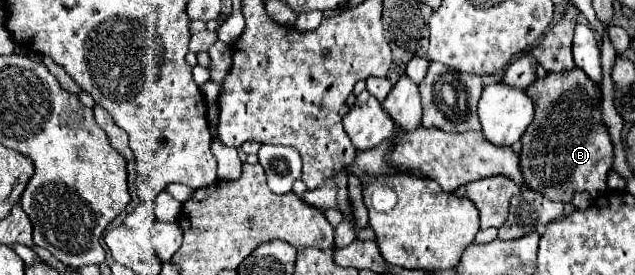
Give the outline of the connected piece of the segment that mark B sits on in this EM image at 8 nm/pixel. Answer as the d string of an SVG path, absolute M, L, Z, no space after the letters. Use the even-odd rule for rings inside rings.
M578 67L548 75L538 83L530 87L536 115L522 137L520 151L520 167L526 185L548 199L562 203L570 203L576 191L586 191L592 197L602 195L606 191L606 177L612 169L614 147L602 123L602 95L598 87Z

